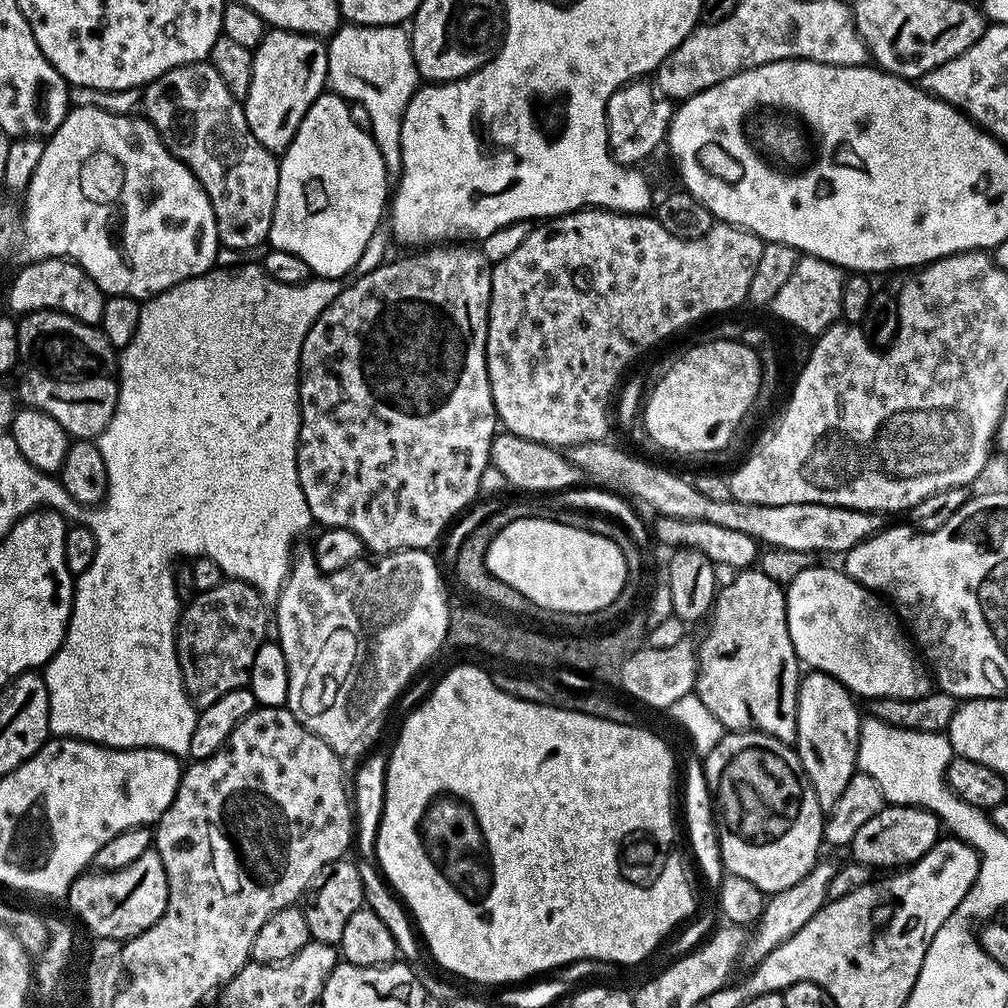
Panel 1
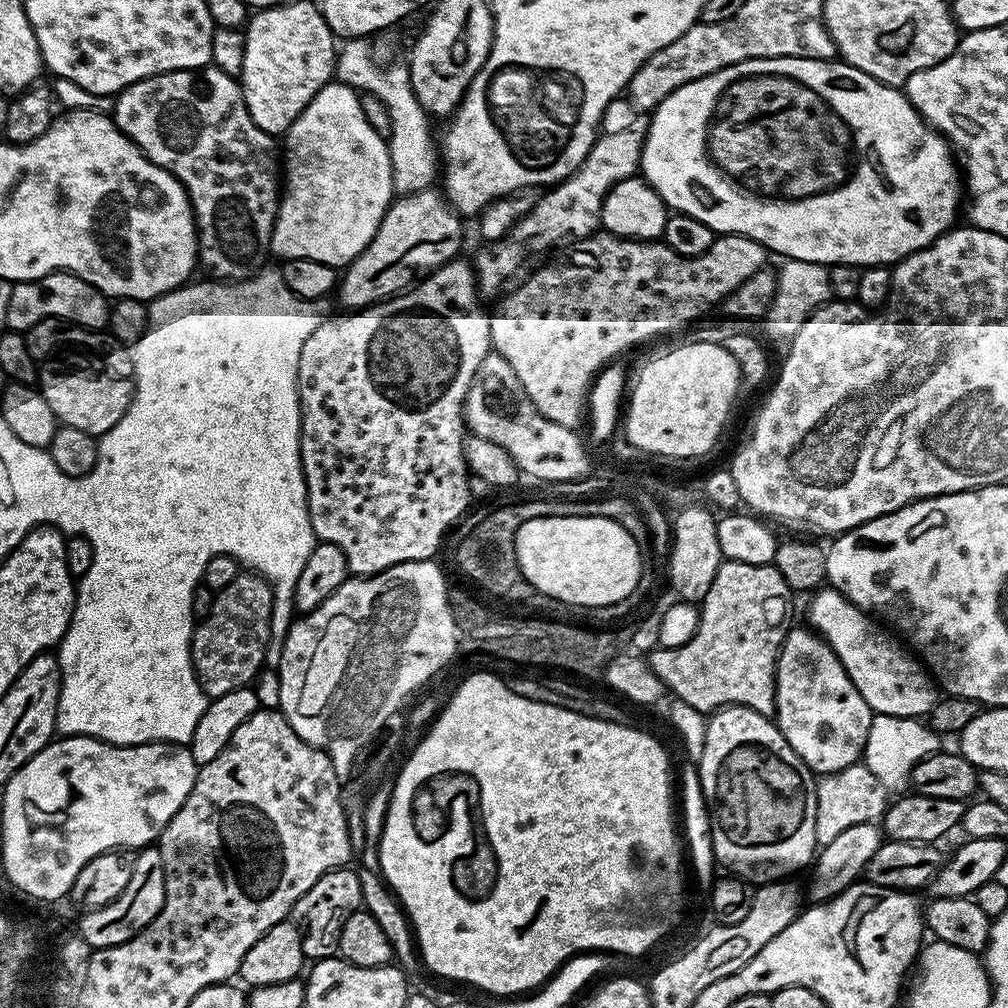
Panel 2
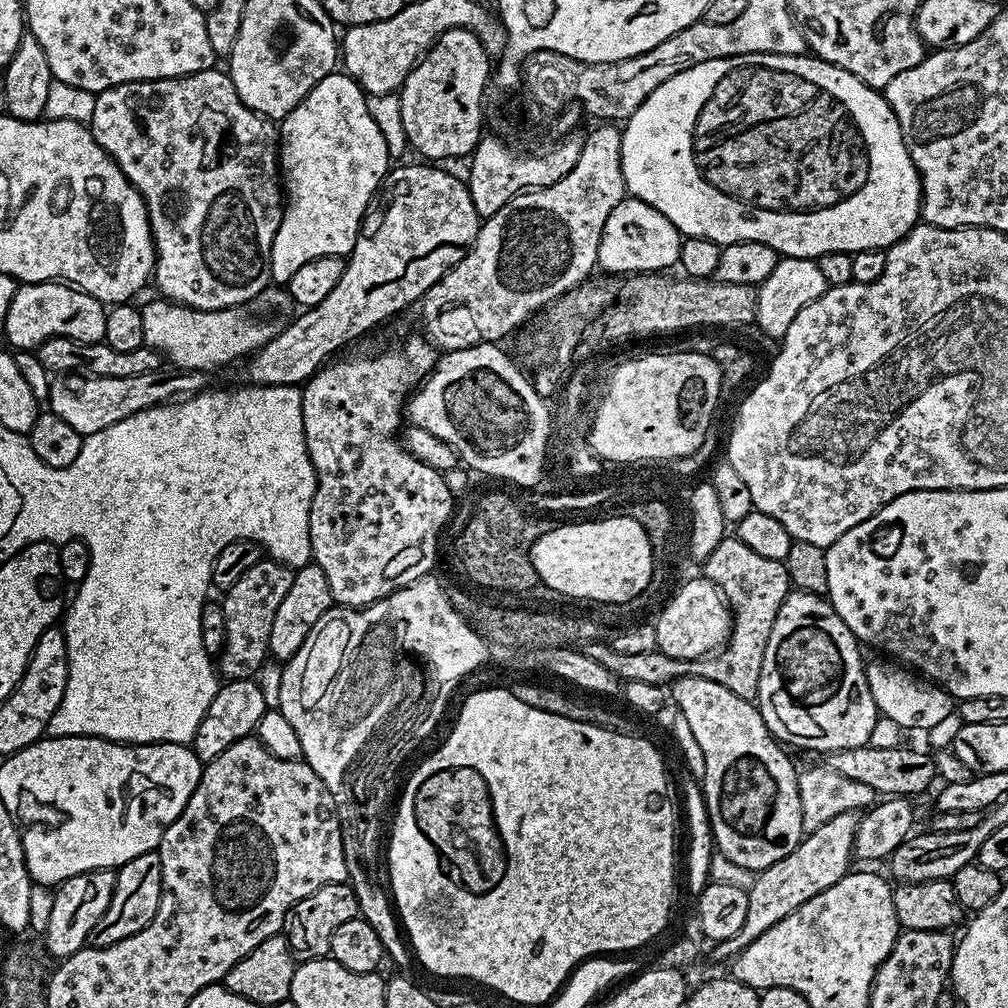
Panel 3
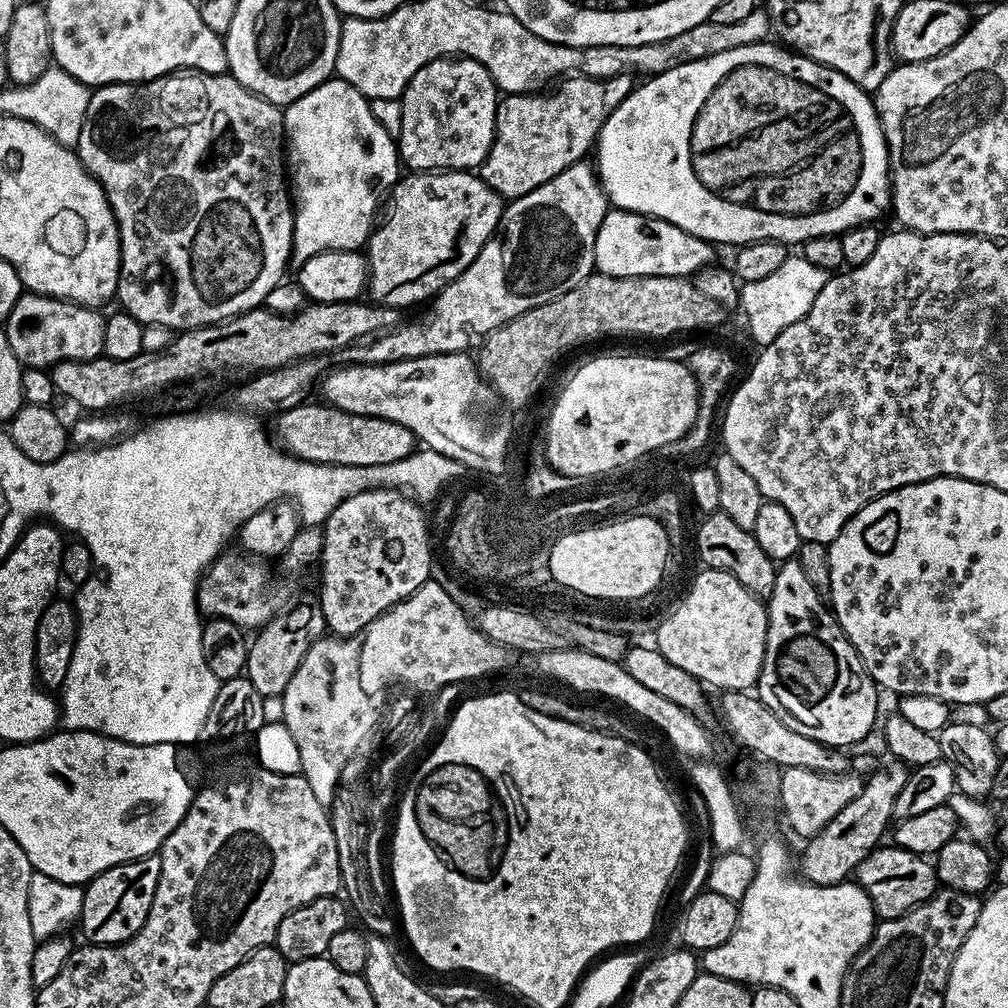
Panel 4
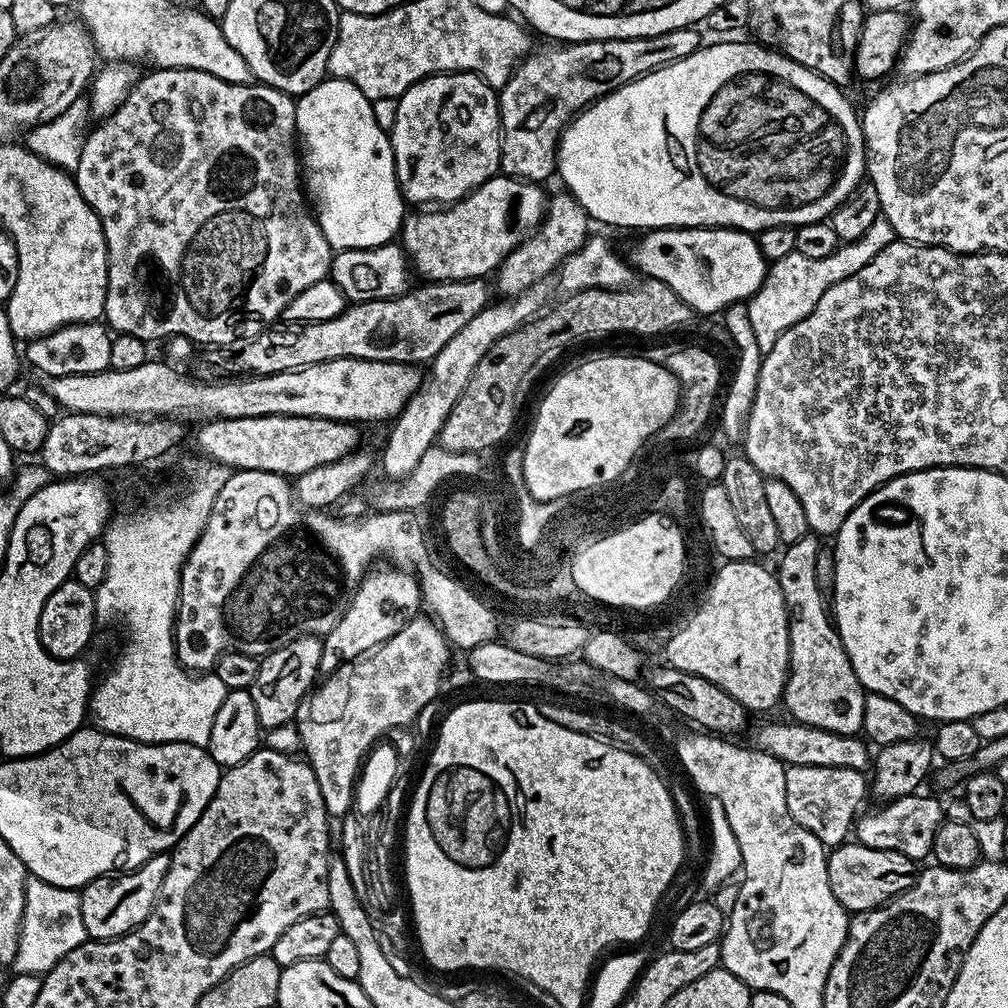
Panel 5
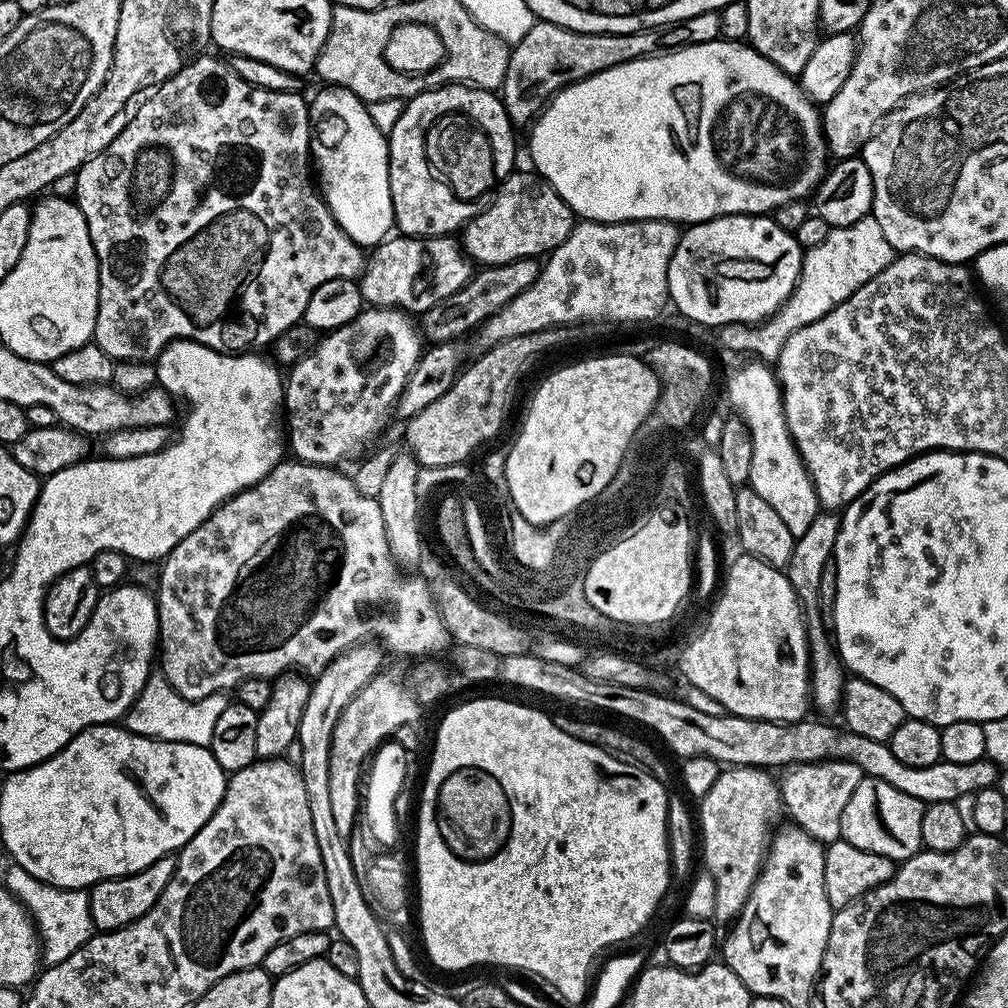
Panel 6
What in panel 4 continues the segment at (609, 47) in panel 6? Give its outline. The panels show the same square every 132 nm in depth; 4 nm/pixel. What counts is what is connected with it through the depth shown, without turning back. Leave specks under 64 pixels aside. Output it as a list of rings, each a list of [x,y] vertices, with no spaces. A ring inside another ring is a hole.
[[[624,72],[605,80],[588,75],[572,74],[561,79],[551,89],[552,96],[508,94],[497,103],[496,133],[478,175],[505,201],[530,194],[571,164],[583,161],[584,155],[593,151],[606,118],[632,93],[634,81]]]

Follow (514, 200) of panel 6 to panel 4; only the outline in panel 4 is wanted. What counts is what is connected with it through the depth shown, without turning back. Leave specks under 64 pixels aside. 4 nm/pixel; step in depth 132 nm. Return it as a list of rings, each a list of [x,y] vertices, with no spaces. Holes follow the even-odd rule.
[[[412,170],[407,174],[392,185],[388,217],[373,227],[366,245],[367,291],[370,296],[372,292],[371,299],[401,310],[423,300],[431,301],[451,280],[463,274],[495,234],[506,203],[472,170]]]

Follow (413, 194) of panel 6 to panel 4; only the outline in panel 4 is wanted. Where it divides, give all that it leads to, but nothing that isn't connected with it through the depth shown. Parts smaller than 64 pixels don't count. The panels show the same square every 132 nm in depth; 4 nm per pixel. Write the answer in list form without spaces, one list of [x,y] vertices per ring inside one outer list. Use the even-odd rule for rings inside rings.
[[[445,58],[430,62],[410,78],[399,102],[402,106],[402,130],[398,137],[398,156],[409,169],[418,172],[462,172],[479,169],[484,163],[496,133],[498,89],[482,62],[467,58]]]

